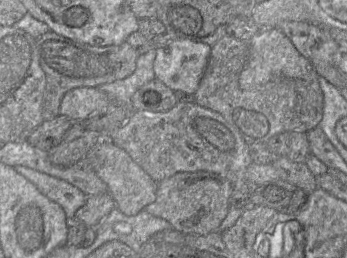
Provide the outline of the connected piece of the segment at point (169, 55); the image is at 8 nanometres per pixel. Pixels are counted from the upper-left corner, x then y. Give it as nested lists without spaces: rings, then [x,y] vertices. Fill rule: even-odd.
[[[176,39],[159,47],[153,64],[155,77],[173,91],[195,94],[207,68],[211,46]]]

